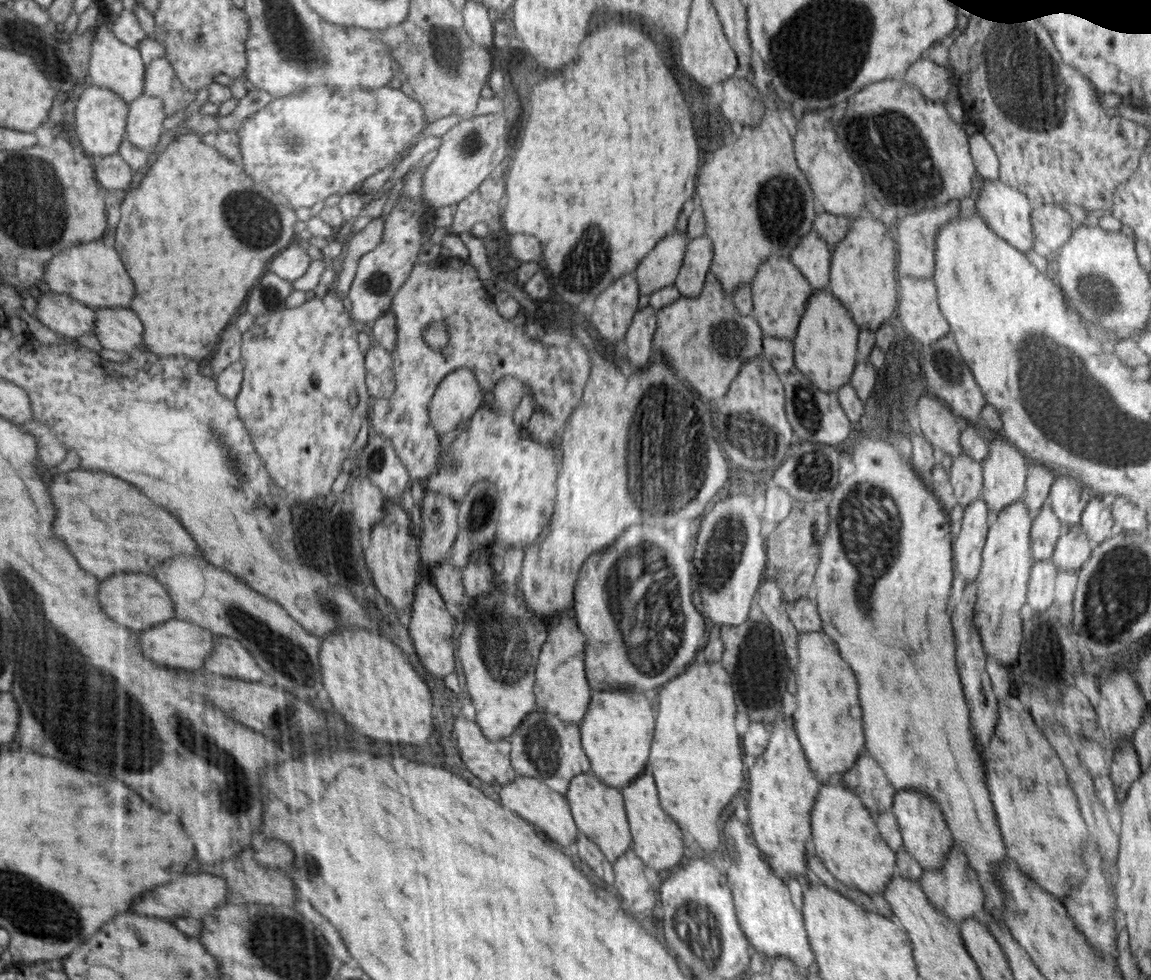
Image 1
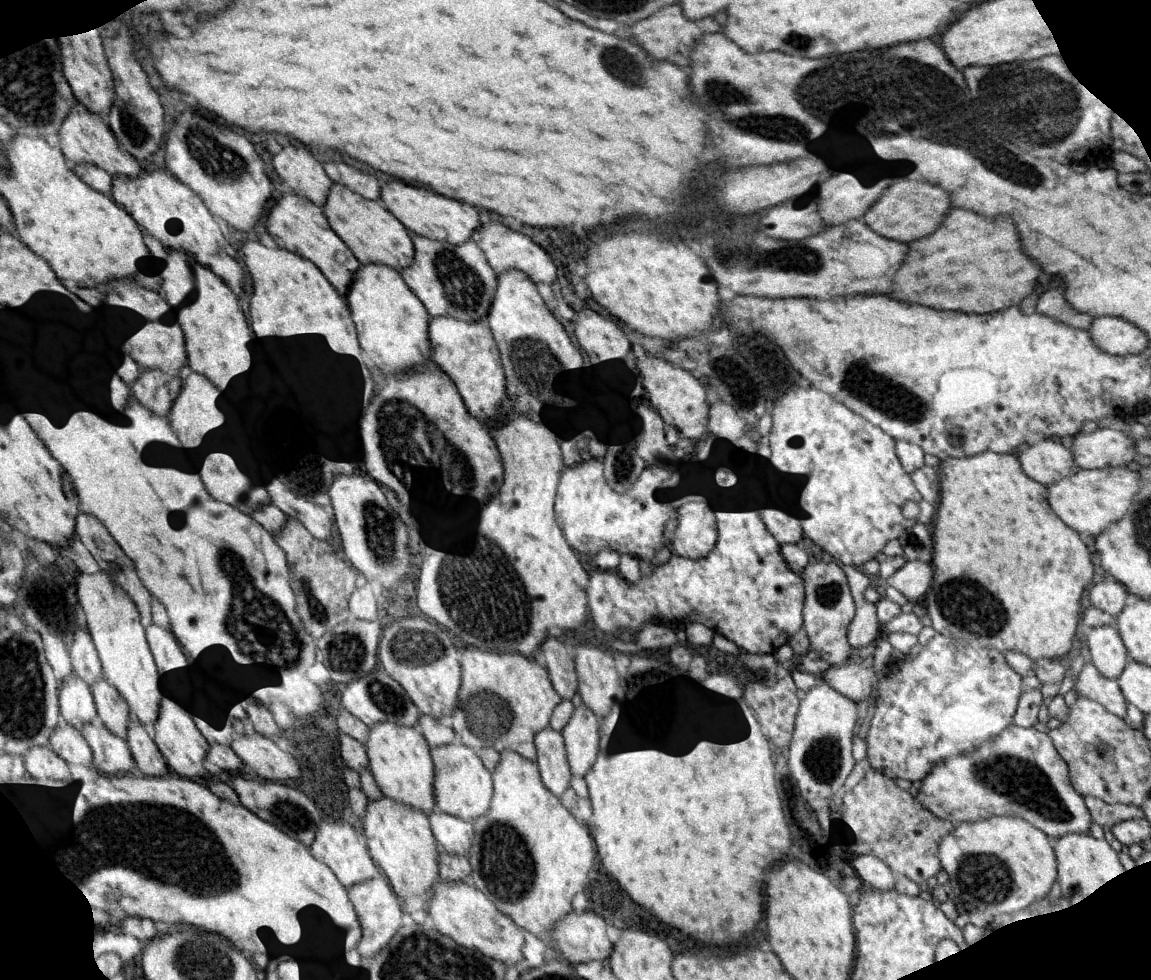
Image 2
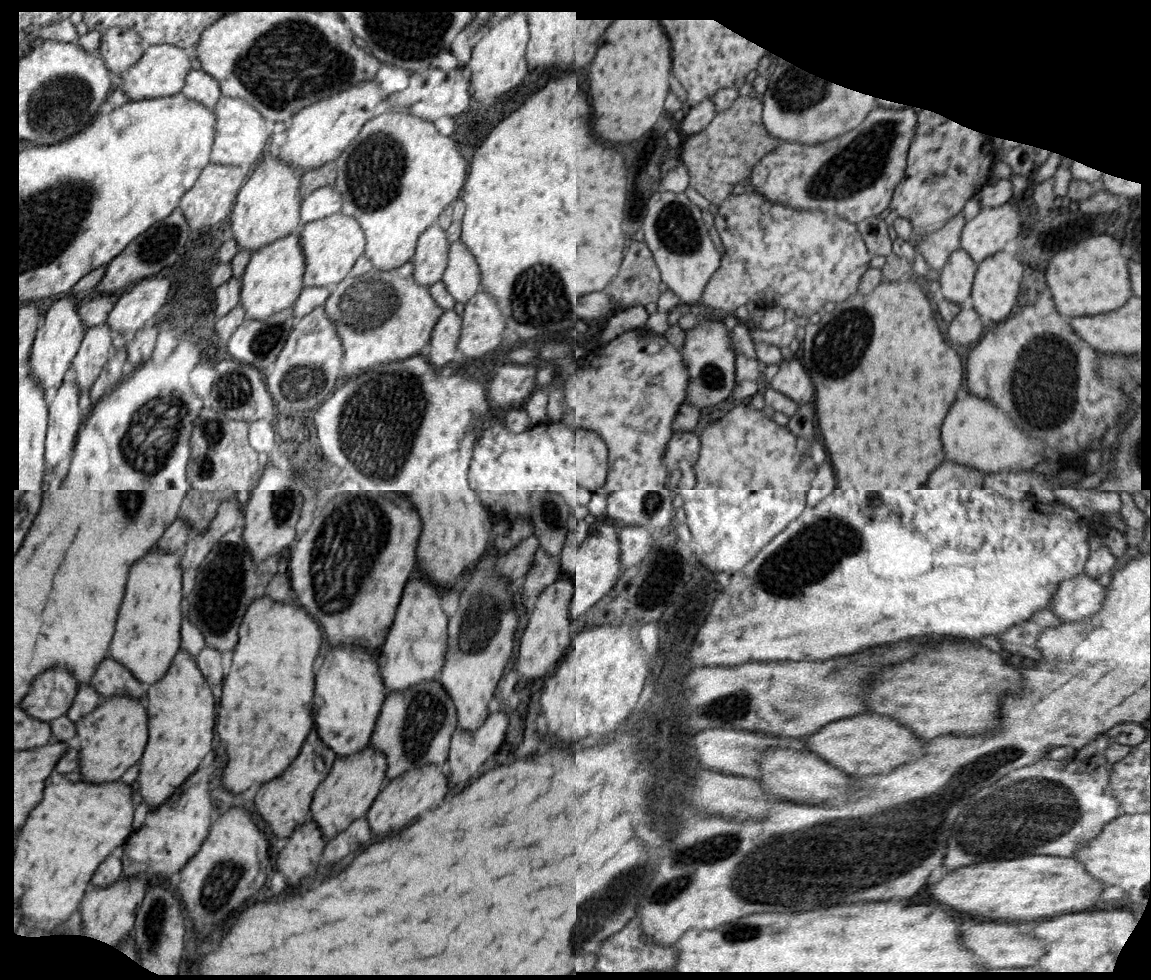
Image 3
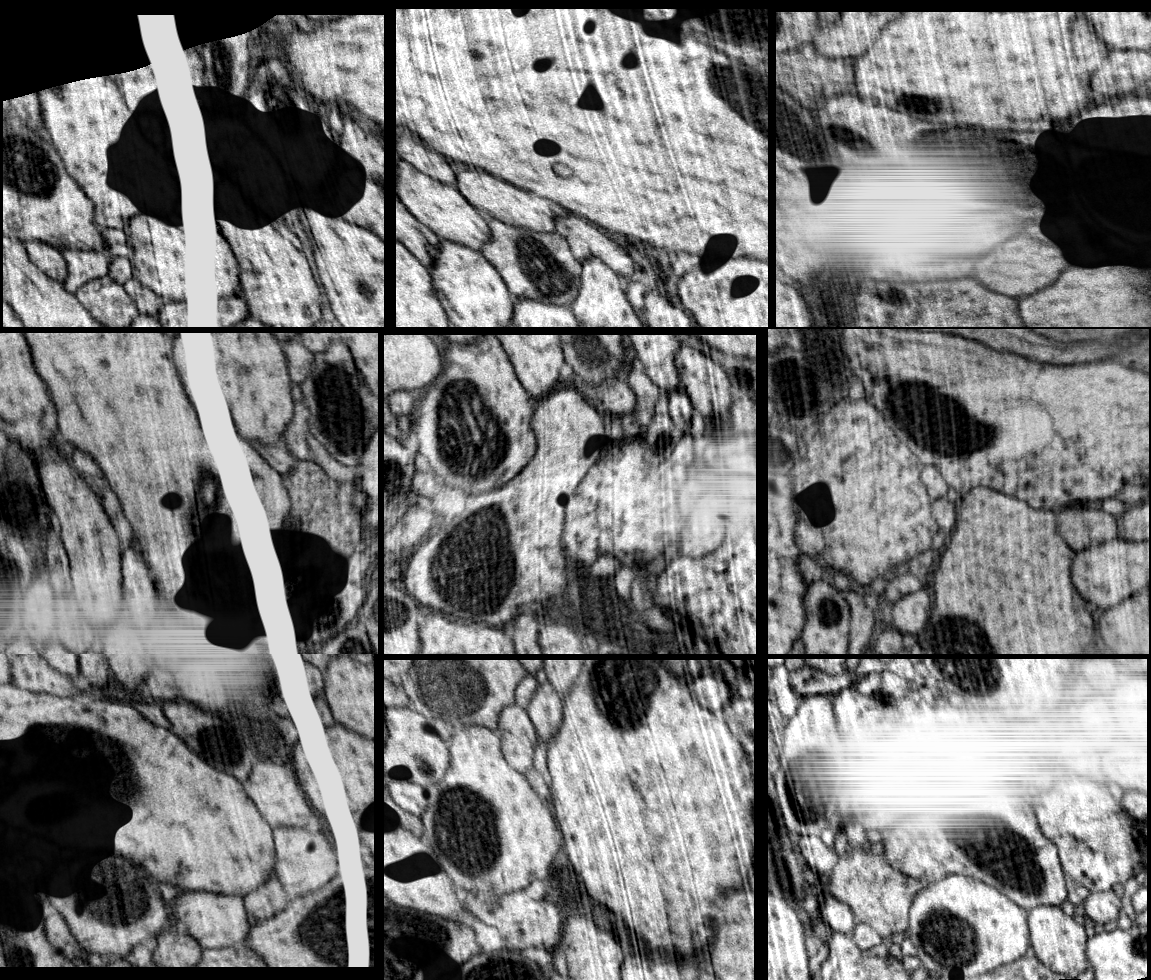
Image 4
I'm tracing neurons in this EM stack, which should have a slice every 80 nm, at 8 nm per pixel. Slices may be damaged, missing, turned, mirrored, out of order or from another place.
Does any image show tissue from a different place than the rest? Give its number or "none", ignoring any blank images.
none

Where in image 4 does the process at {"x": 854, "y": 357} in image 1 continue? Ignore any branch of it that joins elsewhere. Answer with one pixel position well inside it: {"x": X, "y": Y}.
{"x": 355, "y": 695}

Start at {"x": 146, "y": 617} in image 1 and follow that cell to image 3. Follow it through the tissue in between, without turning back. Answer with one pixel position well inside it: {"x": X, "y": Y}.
{"x": 864, "y": 745}

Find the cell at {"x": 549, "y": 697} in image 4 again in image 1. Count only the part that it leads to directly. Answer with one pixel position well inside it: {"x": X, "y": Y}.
{"x": 660, "y": 268}

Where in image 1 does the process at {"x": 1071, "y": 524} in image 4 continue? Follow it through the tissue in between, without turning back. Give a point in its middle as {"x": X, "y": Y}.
{"x": 116, "y": 329}

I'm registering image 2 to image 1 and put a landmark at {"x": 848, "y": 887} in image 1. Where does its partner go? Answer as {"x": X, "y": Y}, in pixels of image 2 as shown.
{"x": 125, "y": 293}

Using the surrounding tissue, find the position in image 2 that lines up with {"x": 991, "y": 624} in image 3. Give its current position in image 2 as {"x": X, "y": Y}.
{"x": 1041, "y": 317}

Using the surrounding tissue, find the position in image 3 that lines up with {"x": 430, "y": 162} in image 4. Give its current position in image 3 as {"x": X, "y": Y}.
{"x": 352, "y": 846}

